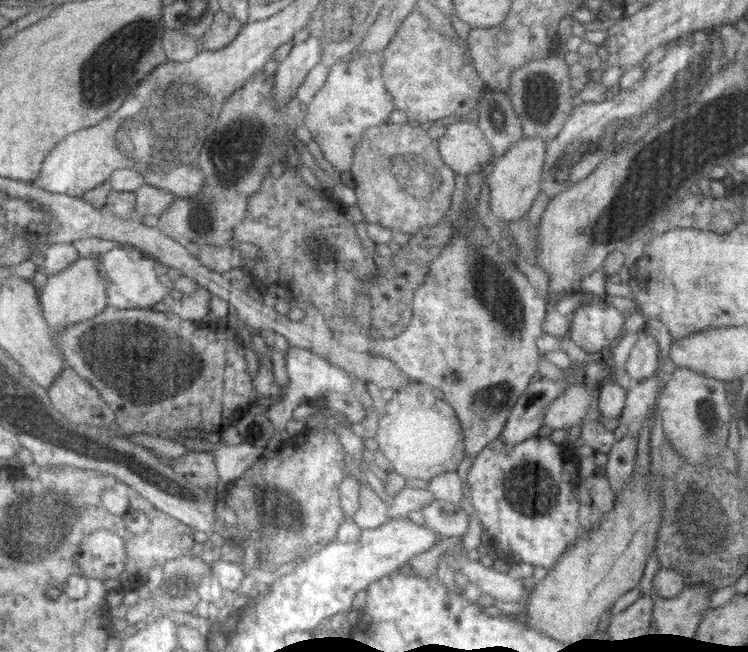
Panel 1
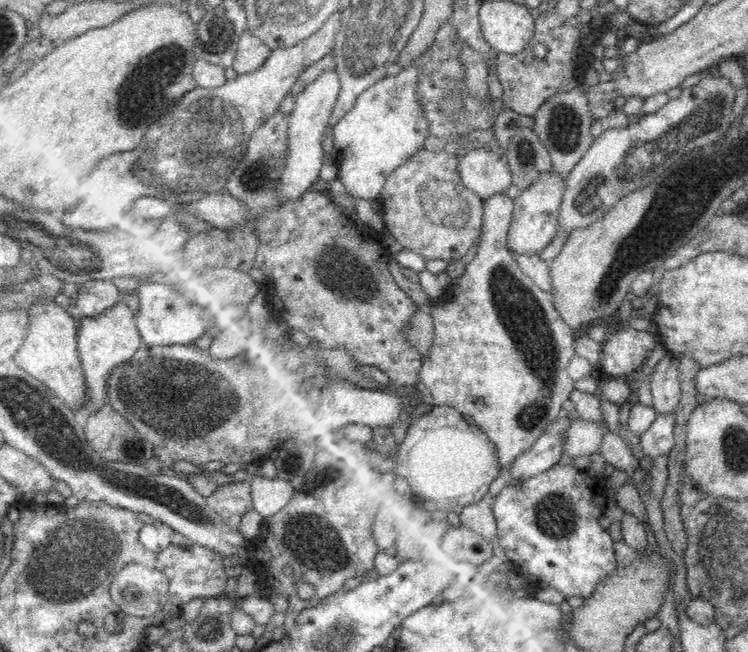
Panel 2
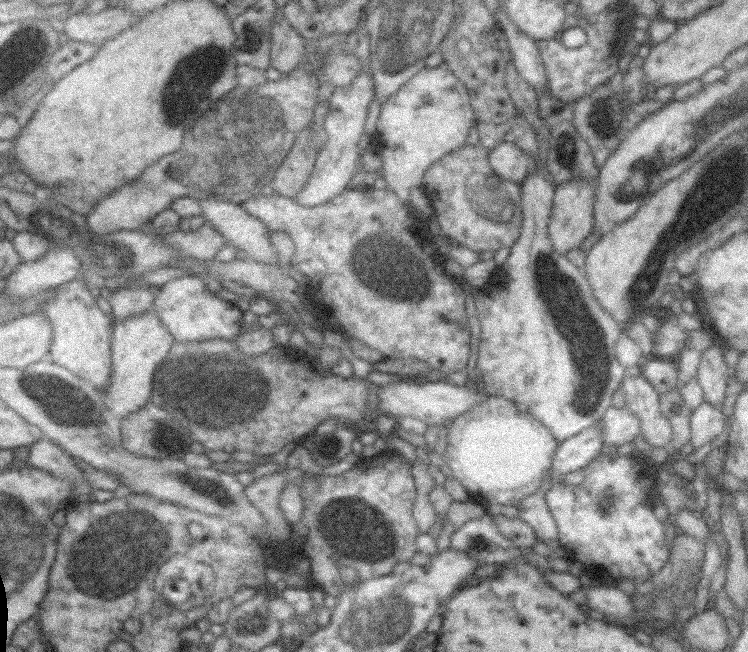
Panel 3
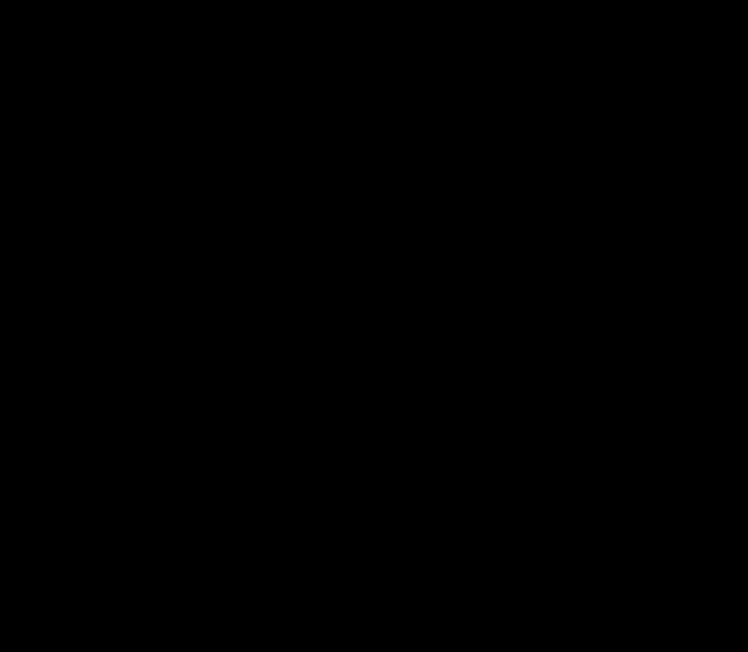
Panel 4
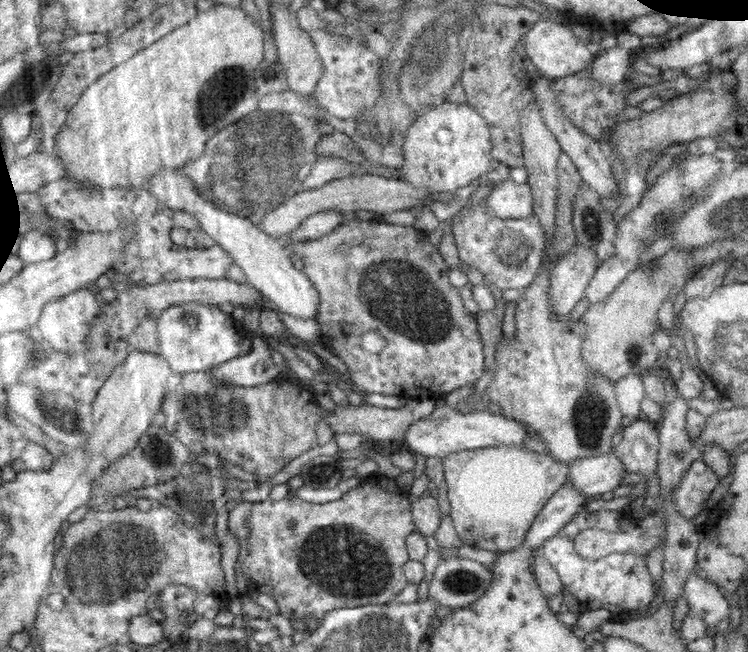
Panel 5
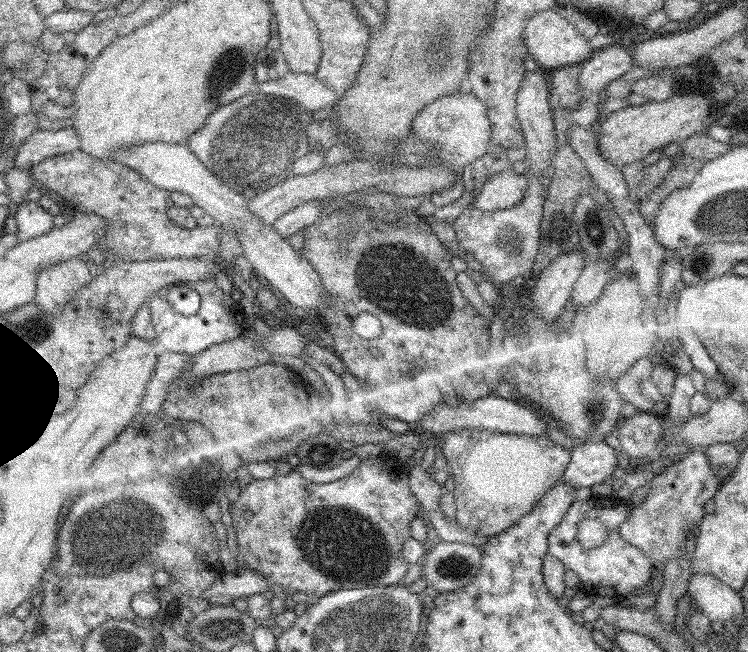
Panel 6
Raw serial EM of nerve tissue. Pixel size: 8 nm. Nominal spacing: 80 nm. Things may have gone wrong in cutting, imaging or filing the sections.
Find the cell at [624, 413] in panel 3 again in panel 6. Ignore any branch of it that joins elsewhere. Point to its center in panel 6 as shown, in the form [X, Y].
[591, 463]

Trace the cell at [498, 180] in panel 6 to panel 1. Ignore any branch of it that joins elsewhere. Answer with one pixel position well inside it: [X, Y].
[463, 148]

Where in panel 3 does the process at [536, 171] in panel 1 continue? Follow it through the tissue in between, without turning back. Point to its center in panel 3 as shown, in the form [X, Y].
[572, 218]

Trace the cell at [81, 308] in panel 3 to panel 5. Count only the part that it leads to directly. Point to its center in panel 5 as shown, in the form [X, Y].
[66, 322]

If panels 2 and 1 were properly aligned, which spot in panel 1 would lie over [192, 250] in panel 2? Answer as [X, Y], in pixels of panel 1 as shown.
[168, 222]

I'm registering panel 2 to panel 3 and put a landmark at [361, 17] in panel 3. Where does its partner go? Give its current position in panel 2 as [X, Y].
[328, 22]

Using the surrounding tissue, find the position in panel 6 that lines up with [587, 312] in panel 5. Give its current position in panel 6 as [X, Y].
[581, 302]

